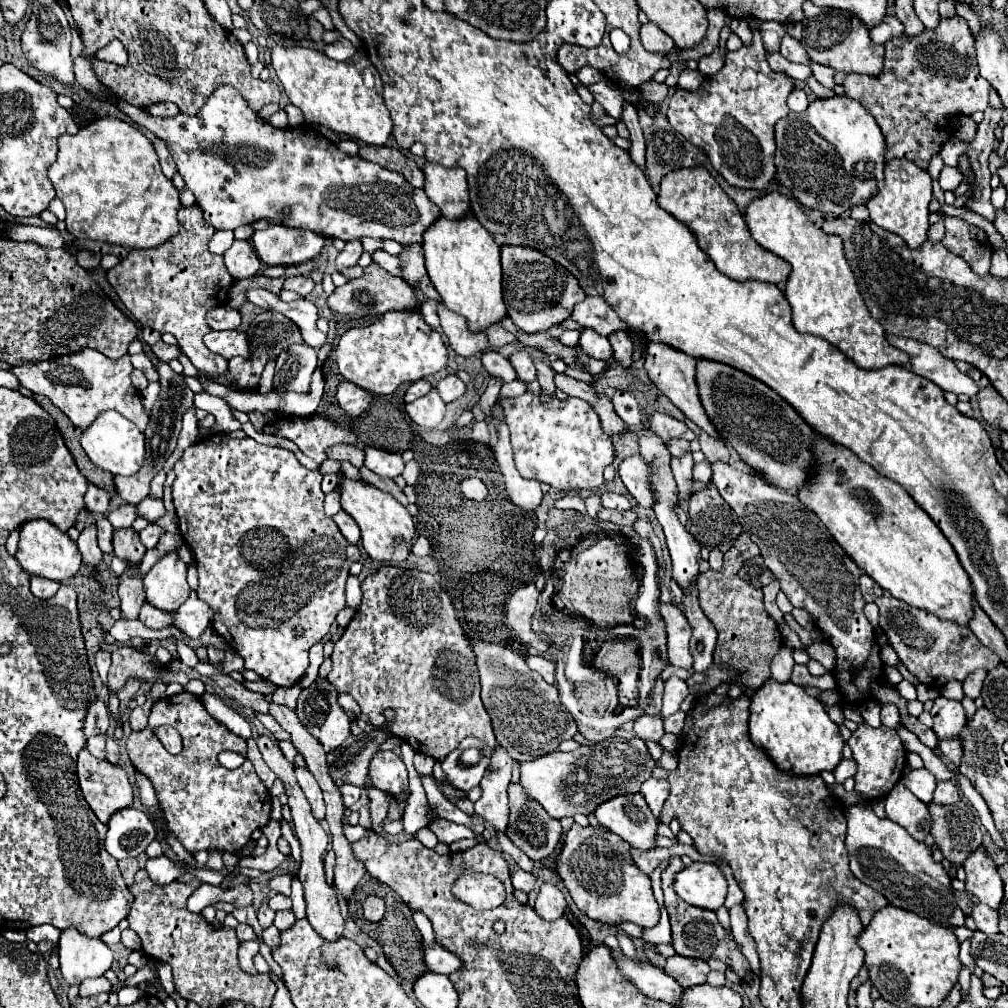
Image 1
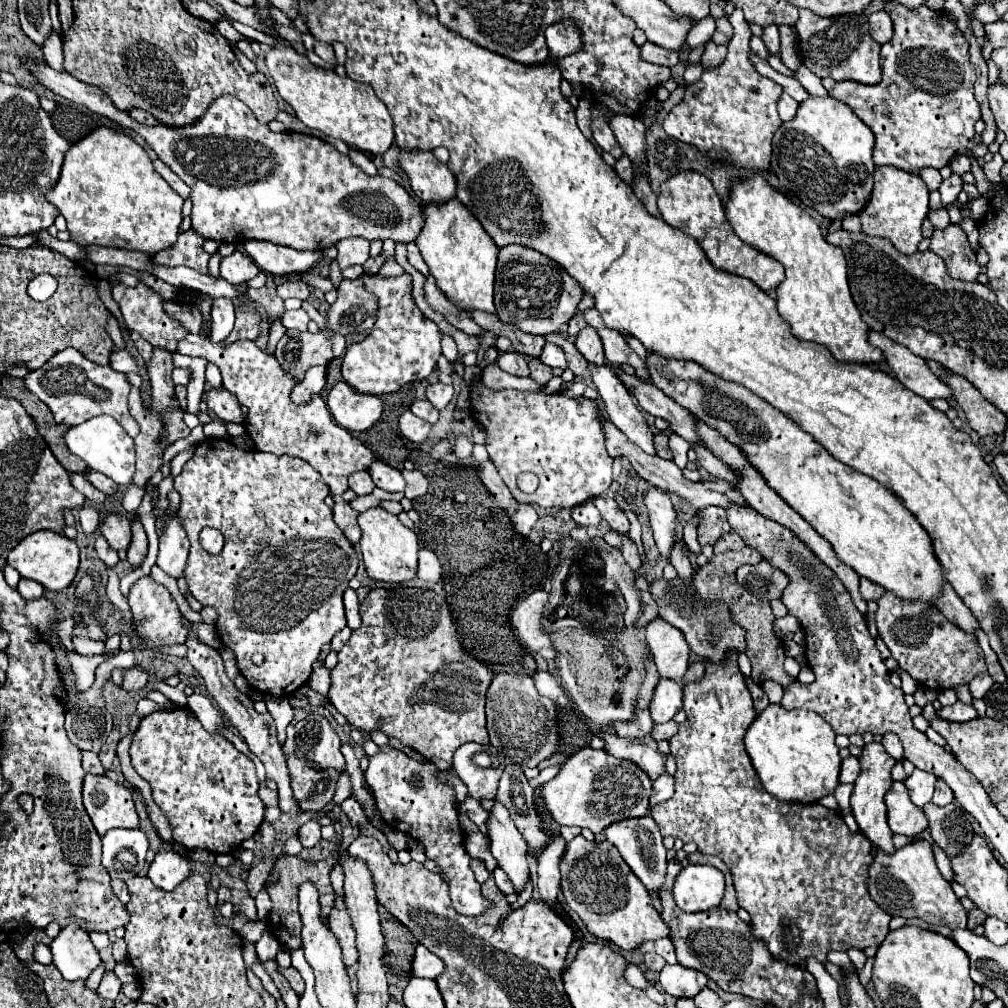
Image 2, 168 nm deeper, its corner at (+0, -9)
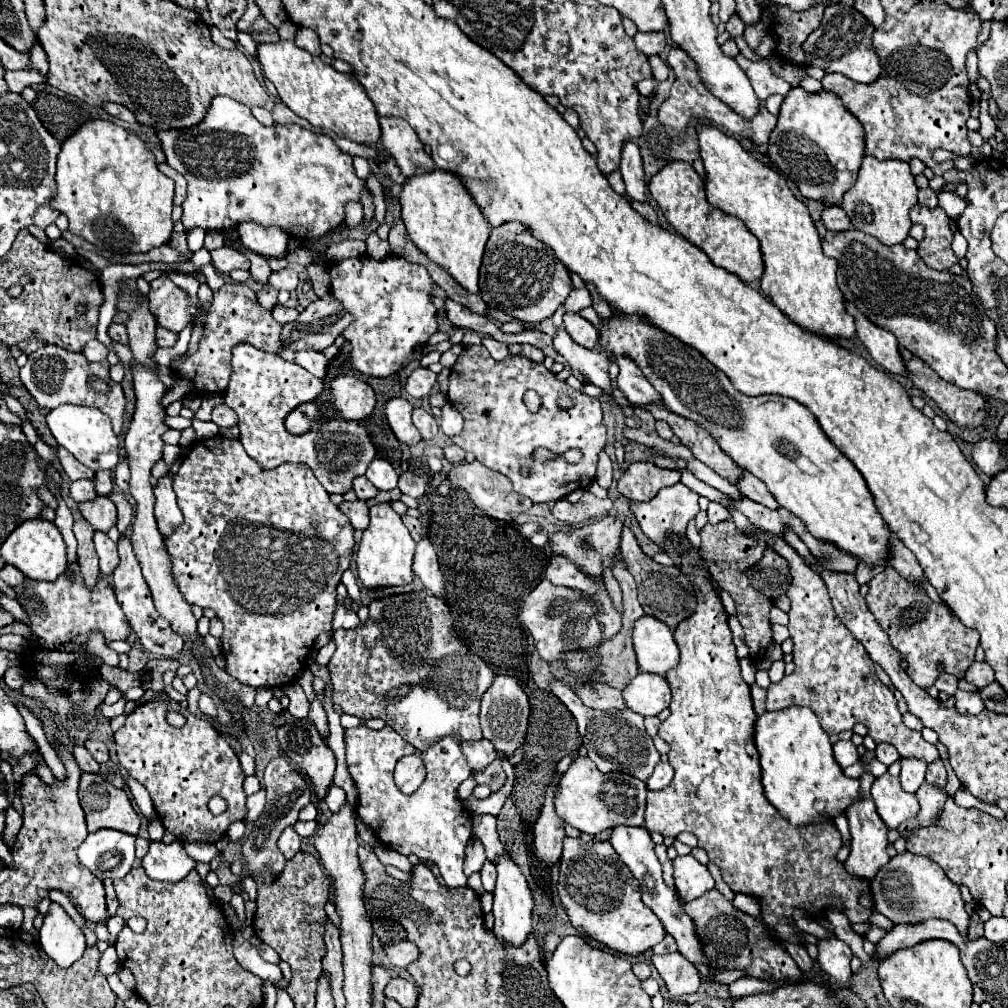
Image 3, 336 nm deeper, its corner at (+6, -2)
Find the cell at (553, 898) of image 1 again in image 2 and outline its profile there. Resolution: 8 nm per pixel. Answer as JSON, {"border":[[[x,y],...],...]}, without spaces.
{"border":[[[555,837],[547,843],[547,847],[541,851],[537,863],[537,889],[541,893],[541,901],[547,903],[549,907],[555,905],[557,901],[557,891],[559,891],[559,859],[565,851],[565,841],[563,837]]]}

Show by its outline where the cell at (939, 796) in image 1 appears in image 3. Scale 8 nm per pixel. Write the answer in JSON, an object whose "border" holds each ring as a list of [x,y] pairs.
{"border":[[[935,760],[927,766],[927,782],[933,786],[943,788],[945,786],[945,766],[943,760]]]}

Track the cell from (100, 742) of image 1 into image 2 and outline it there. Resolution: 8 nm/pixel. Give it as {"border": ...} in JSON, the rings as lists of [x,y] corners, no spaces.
{"border":[[[83,751],[83,769],[87,773],[95,773],[95,775],[103,775],[105,773],[97,753],[93,753],[93,751]]]}

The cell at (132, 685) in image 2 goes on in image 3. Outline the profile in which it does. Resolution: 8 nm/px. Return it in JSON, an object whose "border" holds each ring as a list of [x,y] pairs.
{"border":[[[133,646],[131,654],[129,654],[129,672],[139,672],[139,670],[145,668],[145,664],[147,664],[147,656],[145,656],[145,652],[143,652],[141,648]]]}

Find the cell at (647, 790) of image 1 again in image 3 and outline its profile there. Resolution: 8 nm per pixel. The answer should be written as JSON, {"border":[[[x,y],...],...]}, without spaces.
{"border":[[[659,762],[651,774],[651,778],[647,780],[647,788],[649,790],[663,790],[671,784],[673,780],[673,768],[669,766],[669,762]]]}

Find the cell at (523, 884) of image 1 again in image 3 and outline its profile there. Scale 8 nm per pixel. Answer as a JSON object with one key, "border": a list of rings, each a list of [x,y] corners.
{"border":[[[485,862],[483,868],[479,870],[481,874],[481,882],[483,882],[483,888],[487,892],[493,892],[495,890],[495,880],[497,880],[497,870],[495,870],[495,864],[491,862]]]}

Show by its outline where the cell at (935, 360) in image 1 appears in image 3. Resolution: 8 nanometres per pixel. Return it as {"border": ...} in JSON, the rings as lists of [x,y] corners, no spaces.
{"border":[[[845,302],[845,308],[855,318],[855,334],[863,342],[863,346],[869,350],[875,364],[879,364],[885,372],[907,376],[895,336],[875,326],[871,320],[867,320],[867,316],[863,316],[851,302]]]}

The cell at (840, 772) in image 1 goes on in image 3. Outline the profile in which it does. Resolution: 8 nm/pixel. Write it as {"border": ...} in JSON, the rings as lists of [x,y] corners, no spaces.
{"border":[[[839,740],[837,744],[833,744],[833,754],[835,754],[835,760],[839,762],[841,768],[847,768],[859,760],[857,748],[851,740]]]}

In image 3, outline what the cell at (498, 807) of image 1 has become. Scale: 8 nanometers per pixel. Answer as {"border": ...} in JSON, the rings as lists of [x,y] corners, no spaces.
{"border":[[[501,856],[499,862],[497,862],[497,888],[493,892],[495,896],[495,902],[493,902],[493,916],[495,916],[495,926],[493,926],[493,934],[505,942],[505,944],[511,944],[511,946],[521,946],[531,930],[533,930],[533,894],[529,890],[529,884],[525,880],[525,876],[521,874],[519,866],[507,858],[507,856]]]}

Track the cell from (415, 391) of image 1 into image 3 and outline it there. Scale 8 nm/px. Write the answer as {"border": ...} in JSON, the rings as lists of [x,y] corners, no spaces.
{"border":[[[415,408],[413,410],[413,424],[419,430],[423,442],[431,440],[439,432],[439,426],[437,426],[435,418],[427,410],[423,410],[423,408]]]}

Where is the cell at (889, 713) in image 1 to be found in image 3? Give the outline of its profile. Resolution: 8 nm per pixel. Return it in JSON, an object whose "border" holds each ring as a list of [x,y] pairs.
{"border":[[[879,744],[877,750],[875,750],[875,758],[877,758],[879,762],[883,762],[885,766],[891,766],[891,764],[897,762],[901,756],[899,756],[899,752],[897,752],[891,744]]]}

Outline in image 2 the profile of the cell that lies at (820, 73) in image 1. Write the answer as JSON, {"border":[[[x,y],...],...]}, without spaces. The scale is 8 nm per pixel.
{"border":[[[779,27],[781,33],[781,61],[789,67],[789,69],[799,69],[801,67],[801,59],[795,59],[797,53],[797,33],[793,31],[793,27]]]}

